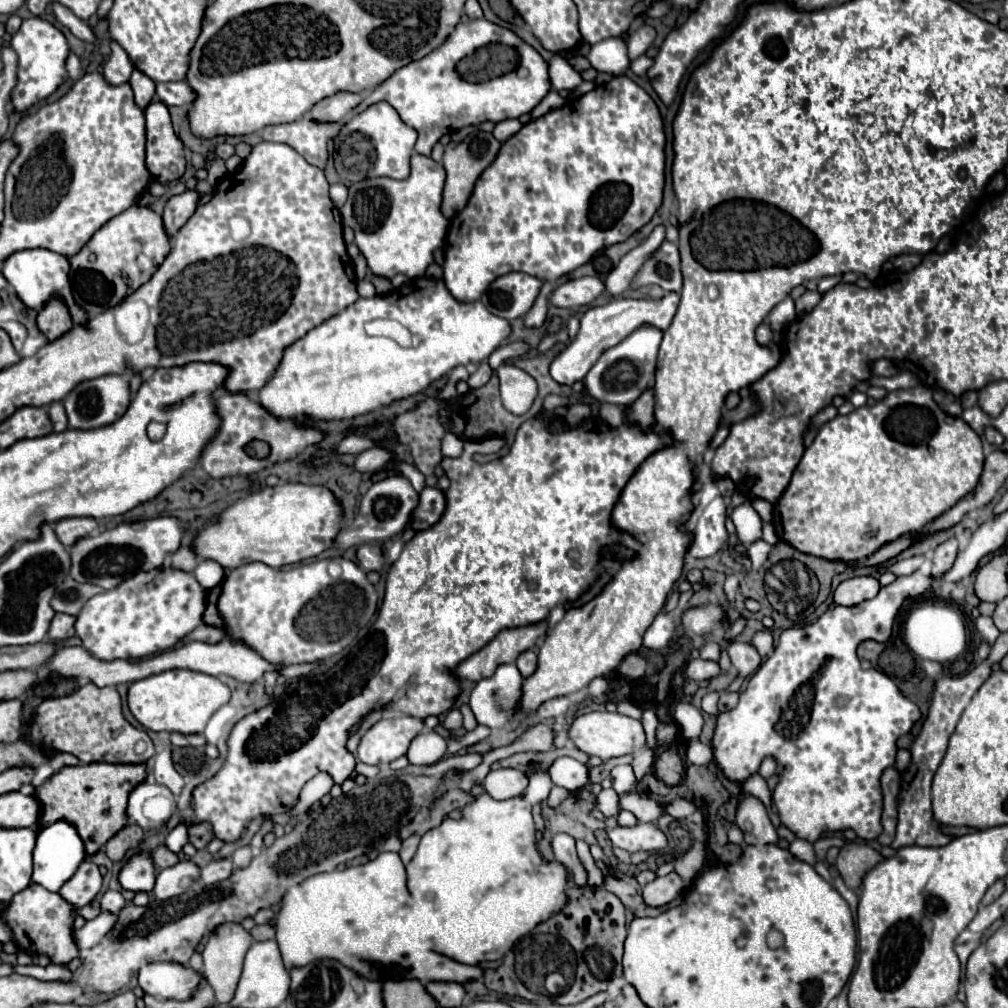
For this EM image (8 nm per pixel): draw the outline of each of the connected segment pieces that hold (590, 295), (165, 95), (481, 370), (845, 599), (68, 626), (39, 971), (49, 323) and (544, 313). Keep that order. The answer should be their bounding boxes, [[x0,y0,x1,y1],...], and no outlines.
[[548,277,604,309],[156,81,194,105],[468,361,492,389],[834,576,881,605],[48,613,74,639],[14,963,72,983],[38,299,74,341],[524,291,548,329]]

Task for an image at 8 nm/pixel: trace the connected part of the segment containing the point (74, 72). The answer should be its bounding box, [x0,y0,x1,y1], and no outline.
[66,53,84,81]

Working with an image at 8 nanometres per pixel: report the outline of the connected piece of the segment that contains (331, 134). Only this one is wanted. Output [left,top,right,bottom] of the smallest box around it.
[262,117,342,169]

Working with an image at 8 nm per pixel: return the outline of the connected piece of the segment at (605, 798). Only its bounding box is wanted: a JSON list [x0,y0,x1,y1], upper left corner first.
[596,789,618,817]

